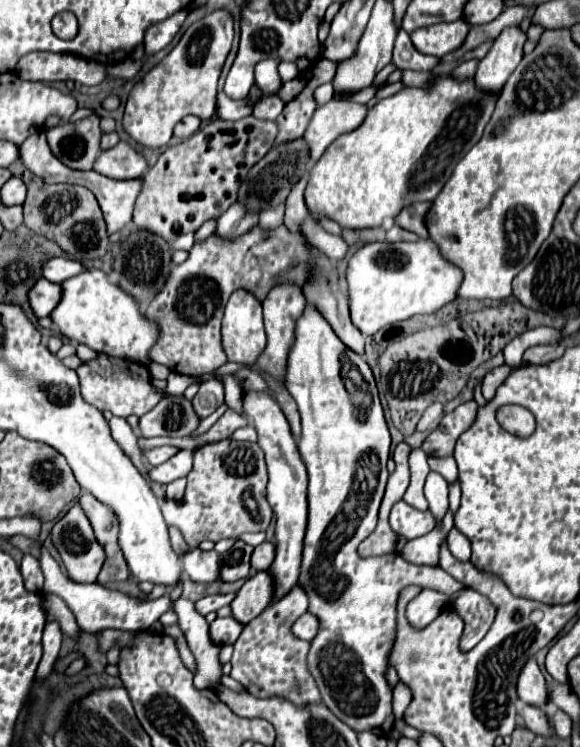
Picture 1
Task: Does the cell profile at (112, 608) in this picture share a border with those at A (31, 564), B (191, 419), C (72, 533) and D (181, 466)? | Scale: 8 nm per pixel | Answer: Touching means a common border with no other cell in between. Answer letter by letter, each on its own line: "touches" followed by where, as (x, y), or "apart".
A: touches (42, 573)
B: apart
C: touches (73, 579)
D: apart

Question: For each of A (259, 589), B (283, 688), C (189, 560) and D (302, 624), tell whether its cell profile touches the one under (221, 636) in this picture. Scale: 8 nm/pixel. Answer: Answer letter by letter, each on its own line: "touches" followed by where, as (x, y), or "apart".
A: touches (237, 621)
B: touches (238, 635)
C: apart
D: apart

